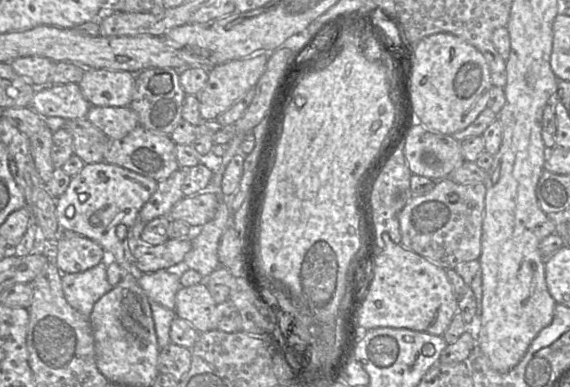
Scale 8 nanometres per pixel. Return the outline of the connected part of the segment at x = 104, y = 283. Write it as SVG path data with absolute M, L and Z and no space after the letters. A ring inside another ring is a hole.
M107 259L79 273L62 274L62 289L68 304L90 317L95 303L121 280L117 262Z

